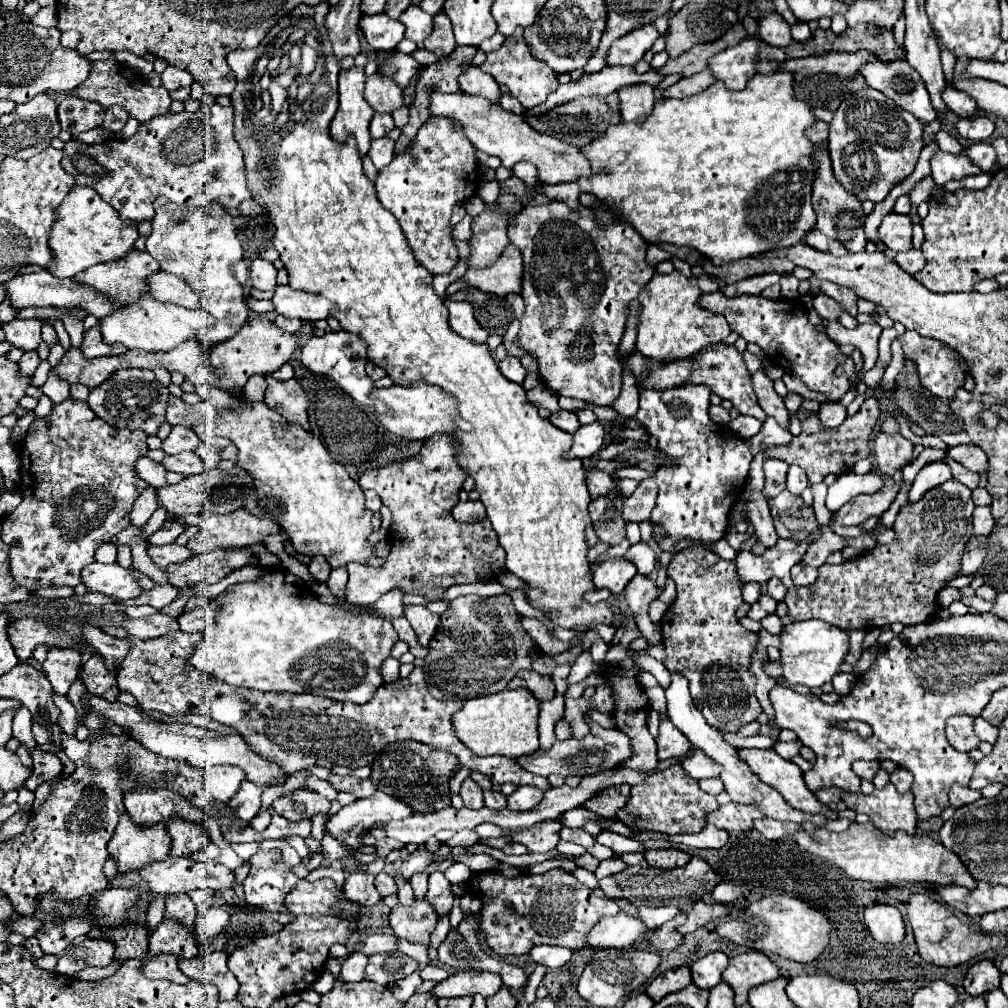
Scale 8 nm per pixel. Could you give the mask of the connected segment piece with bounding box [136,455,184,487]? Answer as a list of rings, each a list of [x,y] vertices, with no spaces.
[[[142,455],[136,461],[136,473],[138,473],[138,477],[142,477],[152,487],[166,487],[172,483],[180,483],[184,479],[180,473],[166,471],[162,463],[152,461],[148,455]]]

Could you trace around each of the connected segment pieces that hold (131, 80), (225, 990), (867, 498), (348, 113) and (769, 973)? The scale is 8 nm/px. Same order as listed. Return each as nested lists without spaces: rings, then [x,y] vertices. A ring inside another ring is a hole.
[[[96,61],[92,65],[90,77],[82,85],[78,85],[78,89],[74,89],[74,93],[78,97],[88,99],[88,101],[100,101],[100,105],[104,105],[106,109],[112,107],[112,105],[116,105],[116,103],[118,105],[124,105],[128,109],[130,117],[136,117],[138,121],[150,121],[152,117],[166,115],[170,111],[170,103],[172,103],[168,91],[164,87],[152,89],[150,85],[146,85],[147,77],[145,75],[141,75],[142,80],[137,77],[132,77],[133,75],[138,74],[127,67],[126,73],[123,72],[118,61]]]
[[[214,951],[210,955],[198,955],[192,959],[178,959],[182,973],[190,977],[190,969],[198,969],[202,983],[214,983],[220,991],[220,999],[234,999],[238,993],[238,981],[226,967],[226,953]]]
[[[886,481],[886,485],[874,493],[874,495],[860,495],[860,497],[854,497],[852,501],[848,501],[846,505],[842,505],[830,519],[840,523],[840,525],[860,525],[864,523],[868,517],[880,517],[888,507],[890,503],[894,501],[896,493],[900,491],[902,485],[894,483],[894,481]]]
[[[362,67],[340,71],[340,107],[330,123],[330,135],[336,141],[344,141],[348,135],[356,137],[360,155],[366,155],[370,149],[368,125],[374,115],[374,109],[364,99],[364,81]]]
[[[748,951],[730,959],[722,979],[734,989],[734,1003],[744,1005],[748,989],[780,977],[778,967],[760,951]]]

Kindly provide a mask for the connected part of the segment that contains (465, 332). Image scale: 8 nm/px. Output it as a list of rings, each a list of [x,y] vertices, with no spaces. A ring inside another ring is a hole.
[[[446,299],[444,305],[450,311],[448,323],[450,323],[450,329],[454,333],[458,333],[466,339],[472,339],[476,343],[484,343],[488,339],[488,333],[478,325],[478,321],[474,317],[473,307],[469,302]]]

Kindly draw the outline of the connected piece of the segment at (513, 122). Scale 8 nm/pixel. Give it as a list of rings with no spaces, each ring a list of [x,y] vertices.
[[[432,93],[430,113],[440,117],[452,117],[456,123],[464,127],[466,137],[476,145],[476,149],[500,157],[506,169],[512,169],[520,161],[532,163],[538,169],[540,183],[546,185],[570,183],[570,181],[578,181],[580,177],[592,175],[592,165],[578,147],[568,145],[556,137],[538,133],[524,121],[522,115],[508,113],[500,105],[488,105],[482,97],[468,97],[466,93],[458,93],[458,95]]]

